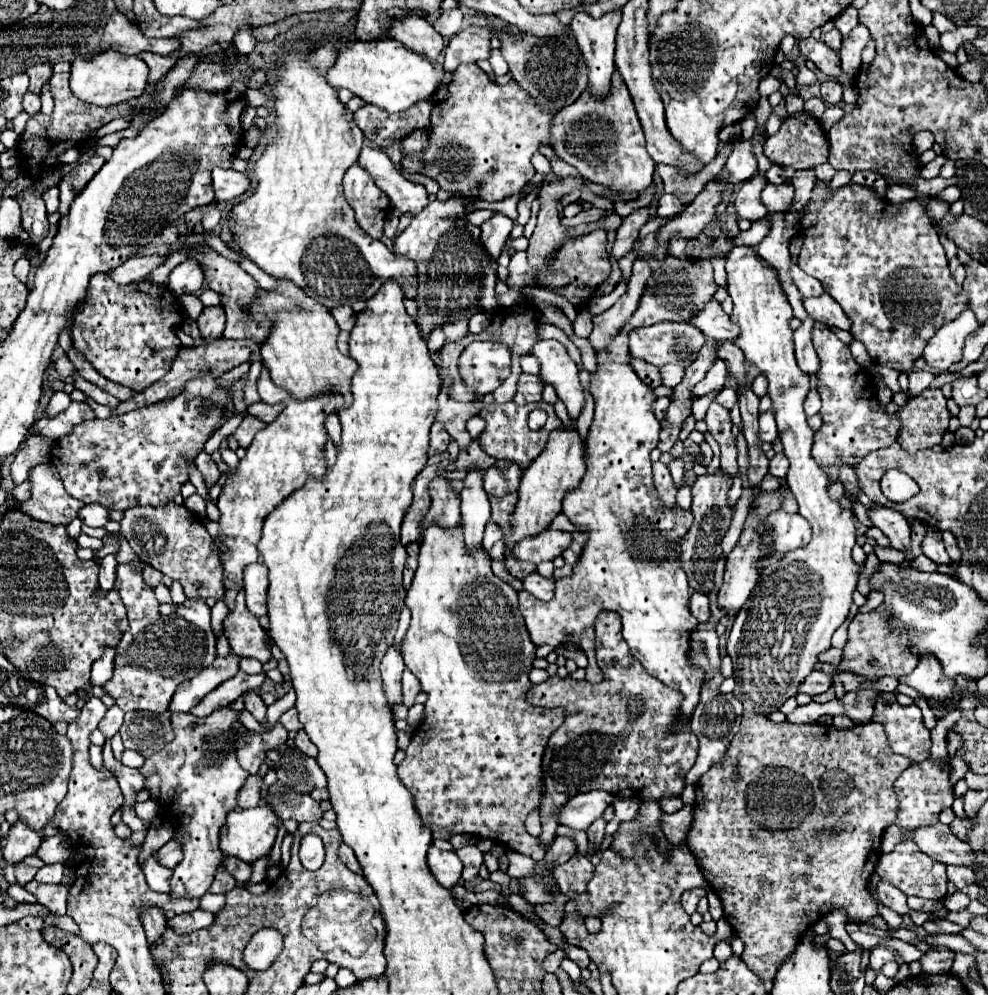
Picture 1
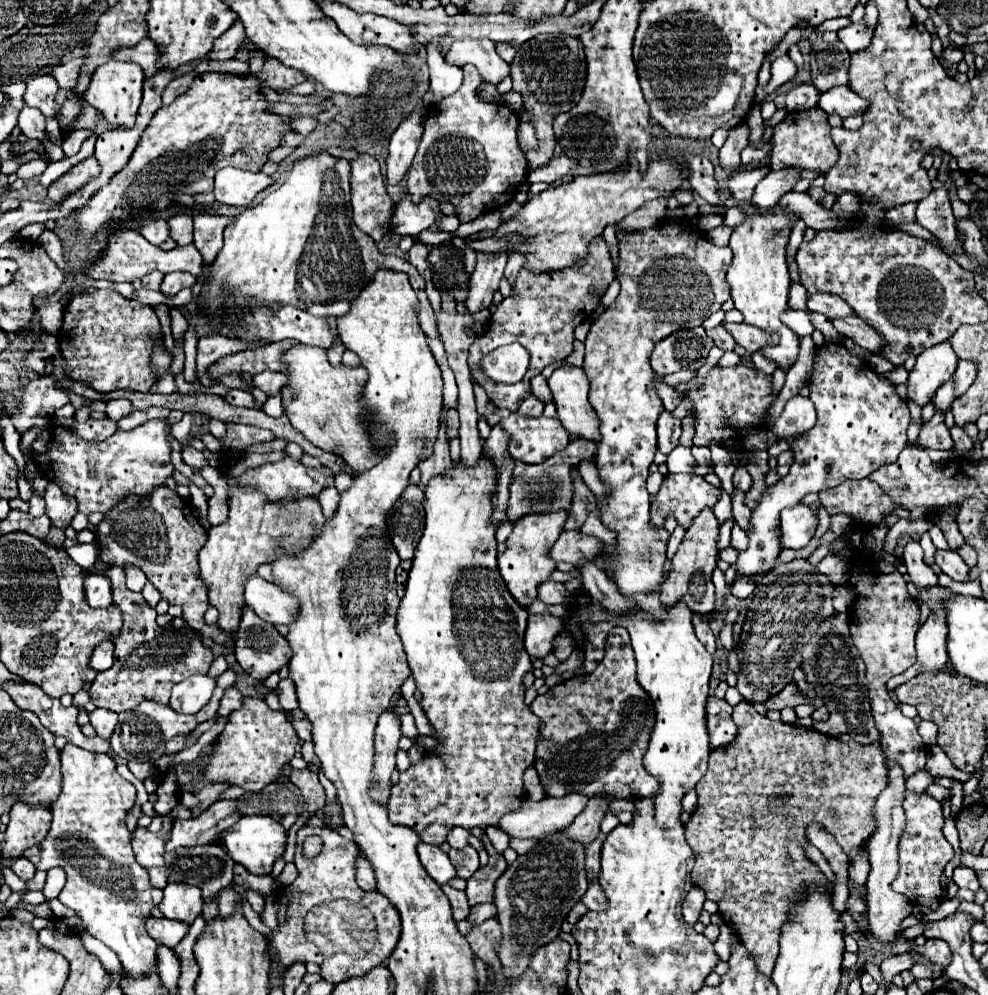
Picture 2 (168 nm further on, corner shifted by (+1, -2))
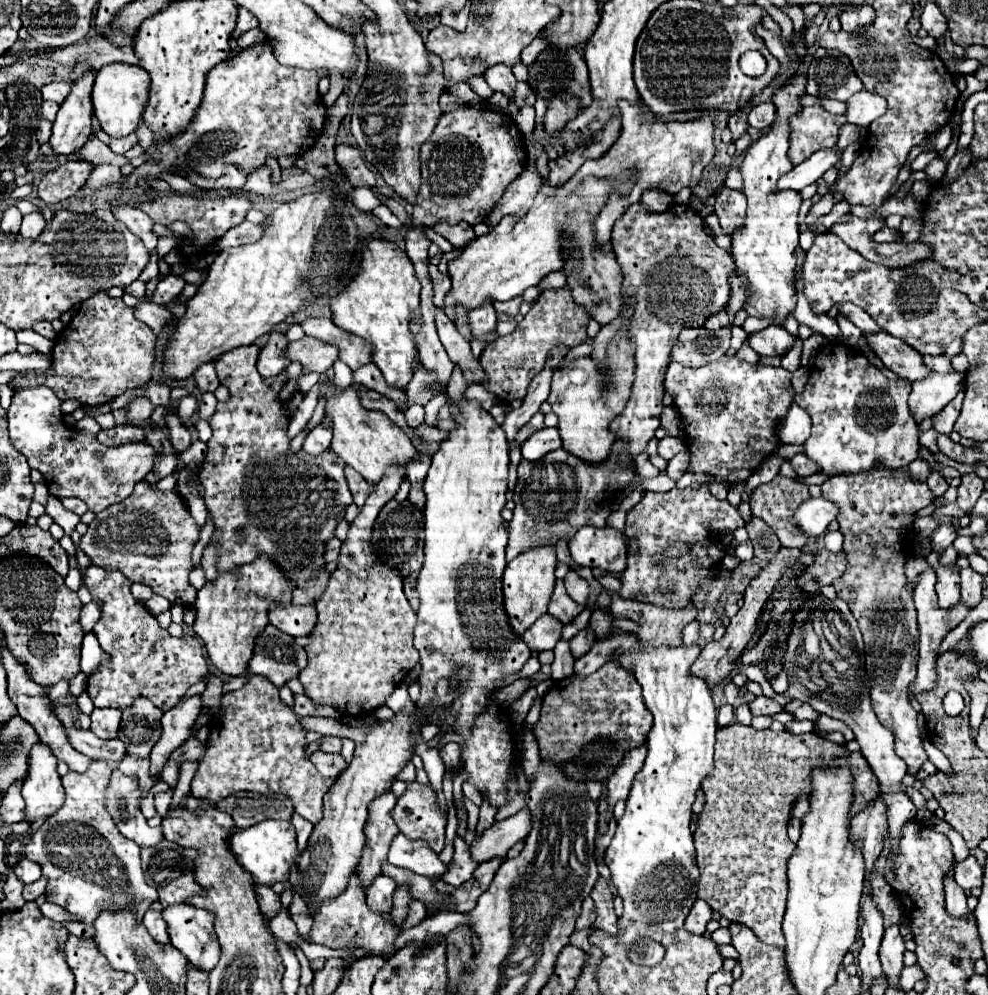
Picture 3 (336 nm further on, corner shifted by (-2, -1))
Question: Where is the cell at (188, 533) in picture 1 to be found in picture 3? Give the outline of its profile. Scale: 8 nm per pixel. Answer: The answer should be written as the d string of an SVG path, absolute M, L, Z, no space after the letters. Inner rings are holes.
M140 481L128 499L108 507L106 511L96 513L94 521L88 525L88 531L80 537L80 549L90 557L90 561L96 567L102 567L106 571L118 569L132 583L148 585L156 595L166 597L174 605L180 605L180 603L192 605L196 601L196 589L190 585L188 575L192 571L190 555L192 555L194 541L198 539L198 535L200 531L184 499L178 495L178 491L158 491L158 489L152 489L146 481Z

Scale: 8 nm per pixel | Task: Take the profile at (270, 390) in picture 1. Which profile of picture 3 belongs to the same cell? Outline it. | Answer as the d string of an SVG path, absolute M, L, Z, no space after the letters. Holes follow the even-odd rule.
M284 329L270 333L270 339L258 357L258 371L262 377L274 377L288 367L290 359L286 359L286 355L282 355L282 351L286 351L286 343L290 343L290 341L288 341Z

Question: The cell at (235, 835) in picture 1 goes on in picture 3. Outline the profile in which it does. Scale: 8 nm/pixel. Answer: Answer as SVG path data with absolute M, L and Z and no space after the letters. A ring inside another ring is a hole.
M262 821L248 829L238 829L232 835L230 847L238 859L238 863L252 873L256 879L254 883L262 883L272 887L278 881L288 881L290 869L298 859L298 847L296 847L296 831L290 821Z

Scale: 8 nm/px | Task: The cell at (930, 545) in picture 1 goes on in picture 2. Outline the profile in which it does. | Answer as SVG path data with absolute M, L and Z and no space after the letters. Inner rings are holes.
M937 550L935 564L941 568L941 572L945 572L947 576L951 576L953 580L957 580L957 582L965 582L967 580L969 566L961 560L961 556L957 552Z

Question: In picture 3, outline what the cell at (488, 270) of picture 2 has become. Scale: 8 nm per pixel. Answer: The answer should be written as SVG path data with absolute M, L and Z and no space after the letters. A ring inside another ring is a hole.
M484 303L478 309L470 311L470 329L472 329L472 339L480 339L486 341L486 345L490 345L492 341L498 339L496 335L496 311L490 303Z

